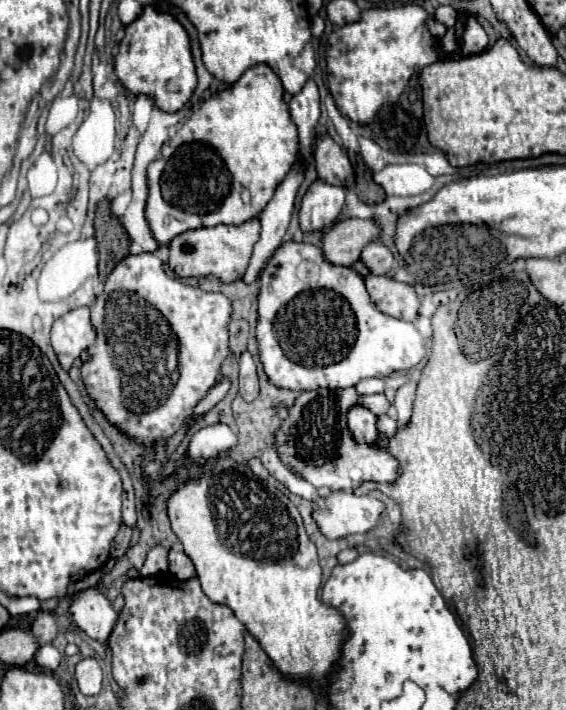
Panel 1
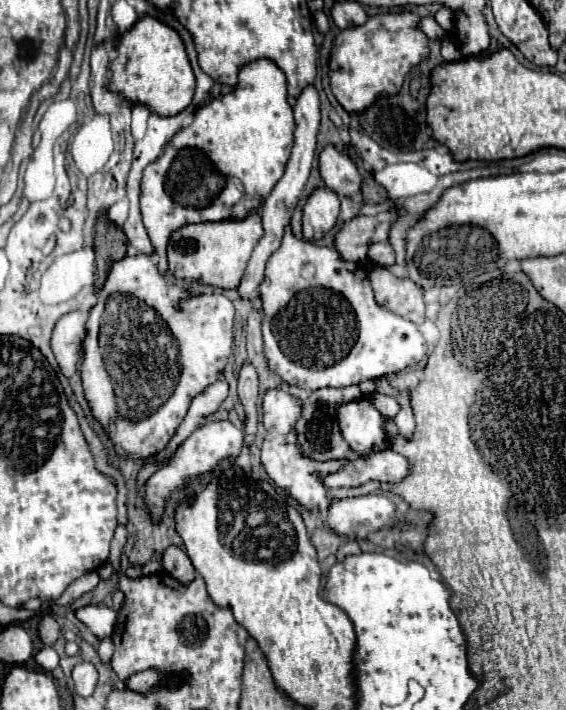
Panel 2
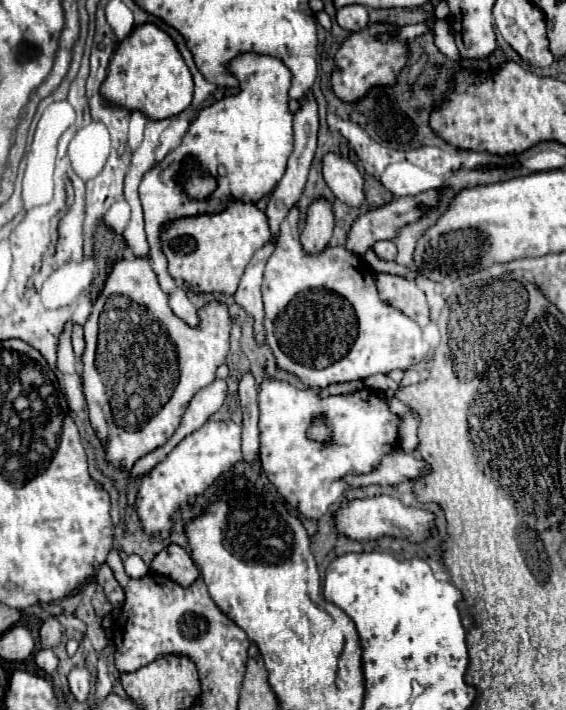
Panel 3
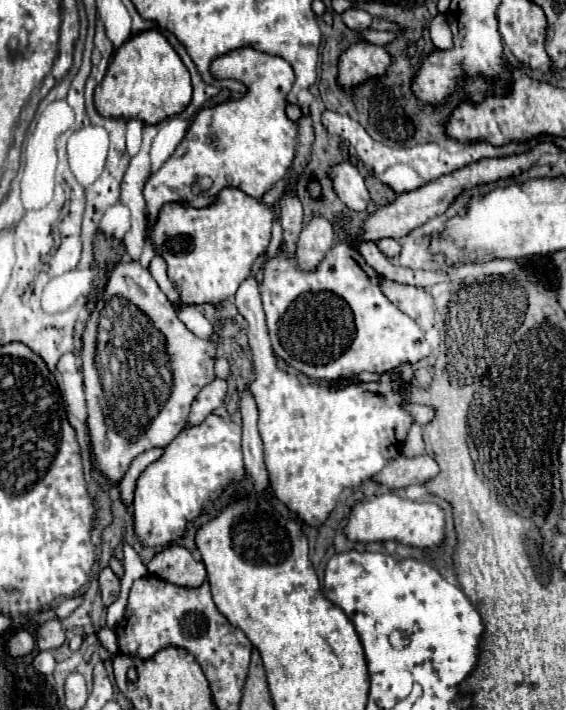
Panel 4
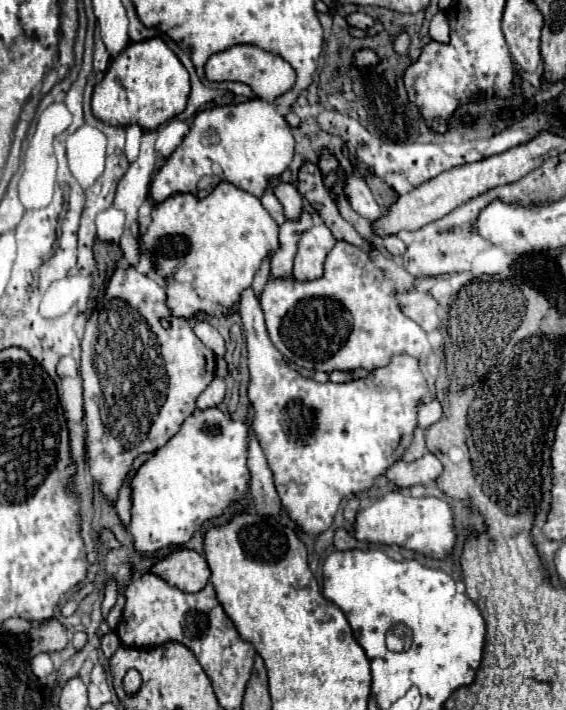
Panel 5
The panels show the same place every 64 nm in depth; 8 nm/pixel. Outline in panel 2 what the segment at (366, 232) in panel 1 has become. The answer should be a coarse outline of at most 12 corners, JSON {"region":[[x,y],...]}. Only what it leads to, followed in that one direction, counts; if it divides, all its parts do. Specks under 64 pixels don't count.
{"region":[[396,212],[352,218],[334,236],[346,262],[364,262],[370,244],[388,240]]}

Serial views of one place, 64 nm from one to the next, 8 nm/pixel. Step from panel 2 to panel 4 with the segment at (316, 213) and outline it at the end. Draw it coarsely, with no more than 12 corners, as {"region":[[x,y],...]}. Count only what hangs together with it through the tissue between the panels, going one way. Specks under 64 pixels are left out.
{"region":[[314,216],[298,240],[300,268],[314,268],[332,248],[332,222]]}

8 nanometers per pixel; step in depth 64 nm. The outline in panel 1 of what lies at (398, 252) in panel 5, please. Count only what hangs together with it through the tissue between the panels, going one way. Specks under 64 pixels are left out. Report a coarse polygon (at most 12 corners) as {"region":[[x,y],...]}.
{"region":[[370,242],[360,262],[370,274],[384,276],[394,264],[392,252],[380,242]]}

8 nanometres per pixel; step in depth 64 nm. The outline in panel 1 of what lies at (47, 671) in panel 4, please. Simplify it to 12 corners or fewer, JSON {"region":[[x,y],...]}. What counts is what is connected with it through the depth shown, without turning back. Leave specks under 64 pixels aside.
{"region":[[52,644],[40,646],[34,660],[42,668],[56,670],[62,662]]}

